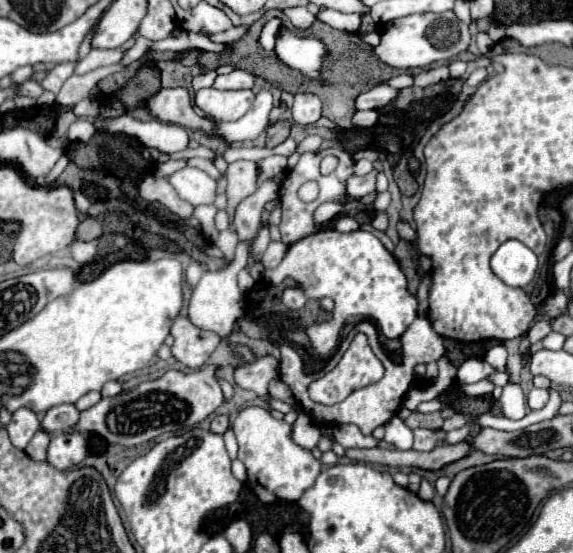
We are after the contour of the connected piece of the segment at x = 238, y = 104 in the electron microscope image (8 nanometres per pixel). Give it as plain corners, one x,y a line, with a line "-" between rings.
201,89
197,91
195,105
217,121
237,121
253,105
253,91
219,91
219,89

